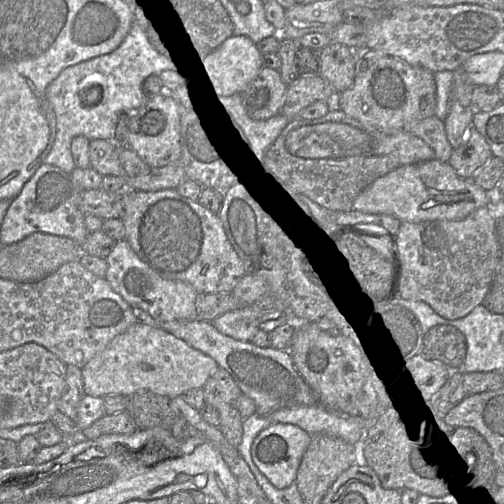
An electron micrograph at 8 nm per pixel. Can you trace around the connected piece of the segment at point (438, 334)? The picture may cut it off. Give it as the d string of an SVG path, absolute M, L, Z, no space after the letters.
M435 325L424 333L421 353L452 371L460 370L467 354L467 340L454 326Z

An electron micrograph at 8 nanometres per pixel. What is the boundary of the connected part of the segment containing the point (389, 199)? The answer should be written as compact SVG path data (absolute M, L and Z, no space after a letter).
M436 159L398 167L376 179L354 200L353 209L368 214L386 214L401 222L421 223L434 220L458 221L485 207L490 192L460 177L448 162Z

